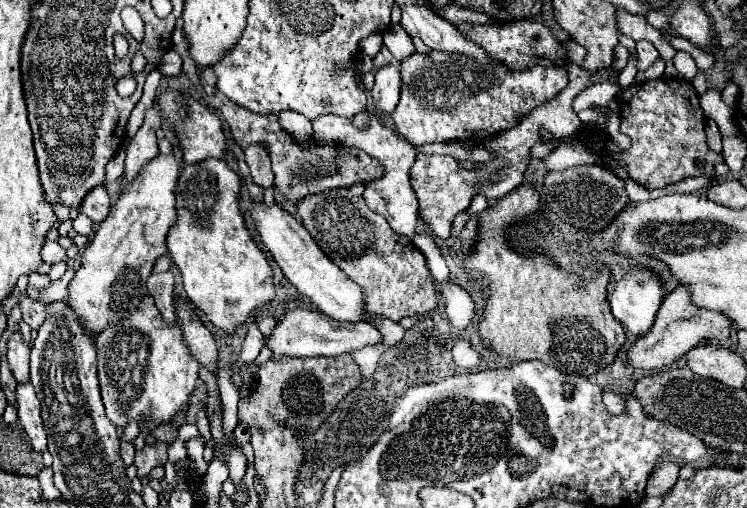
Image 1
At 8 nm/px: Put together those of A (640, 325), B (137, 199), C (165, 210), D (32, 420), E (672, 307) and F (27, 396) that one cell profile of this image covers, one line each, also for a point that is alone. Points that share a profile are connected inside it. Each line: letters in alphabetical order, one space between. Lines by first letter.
A
B C
D F
E

